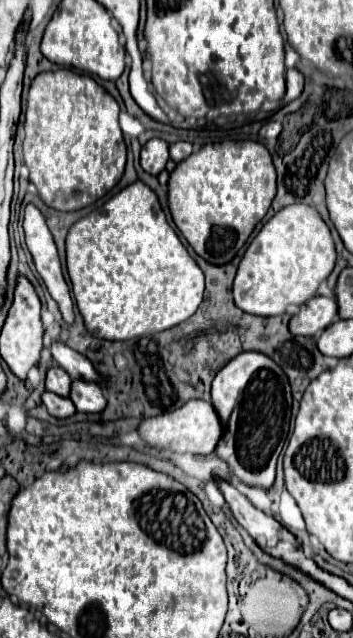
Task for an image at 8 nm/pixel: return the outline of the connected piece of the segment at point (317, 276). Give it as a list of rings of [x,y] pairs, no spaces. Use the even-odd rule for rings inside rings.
[[[310,205],[282,207],[246,249],[234,279],[234,301],[250,315],[282,315],[288,305],[302,305],[314,297],[318,285],[332,273],[334,263],[334,241],[318,211]]]

